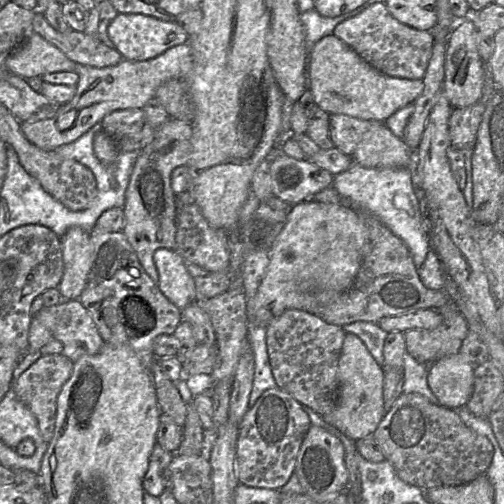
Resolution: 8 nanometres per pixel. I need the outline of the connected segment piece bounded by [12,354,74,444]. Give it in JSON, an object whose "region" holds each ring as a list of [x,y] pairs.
{"region":[[[62,354],[41,355],[24,373],[13,380],[12,390],[18,400],[35,416],[40,434],[47,444],[54,435],[58,395],[70,378],[73,367],[74,363]]]}

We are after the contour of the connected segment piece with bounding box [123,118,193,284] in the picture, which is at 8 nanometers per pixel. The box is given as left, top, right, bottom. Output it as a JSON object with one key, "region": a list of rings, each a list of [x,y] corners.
{"region":[[[169,118],[159,126],[152,142],[140,151],[126,190],[123,233],[145,272],[157,284],[159,275],[153,259],[154,253],[160,248],[173,250],[175,247],[176,197],[171,188],[171,174],[176,167],[188,163],[192,152],[192,133],[192,122],[175,118]]]}

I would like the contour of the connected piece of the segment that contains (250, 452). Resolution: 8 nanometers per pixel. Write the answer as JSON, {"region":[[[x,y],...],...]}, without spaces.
{"region":[[[276,387],[264,391],[239,423],[235,467],[239,484],[279,490],[295,471],[296,457],[311,426],[303,405]]]}

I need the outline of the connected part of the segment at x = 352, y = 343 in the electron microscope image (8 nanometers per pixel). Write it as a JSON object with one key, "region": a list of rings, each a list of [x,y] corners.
{"region":[[[346,333],[338,361],[338,393],[333,410],[322,417],[353,441],[373,436],[387,413],[383,402],[384,369],[368,351],[362,340]]]}

